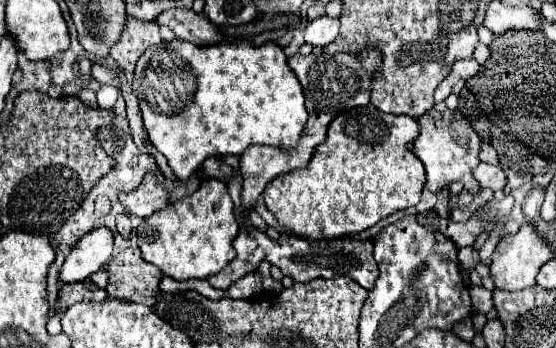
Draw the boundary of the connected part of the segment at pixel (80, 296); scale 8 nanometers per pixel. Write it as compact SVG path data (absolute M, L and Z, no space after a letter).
M91 280L75 282L75 284L63 284L59 290L59 302L55 306L55 312L69 308L75 302L85 302L85 300L103 302L103 300L107 300L107 292L99 286L95 286Z

